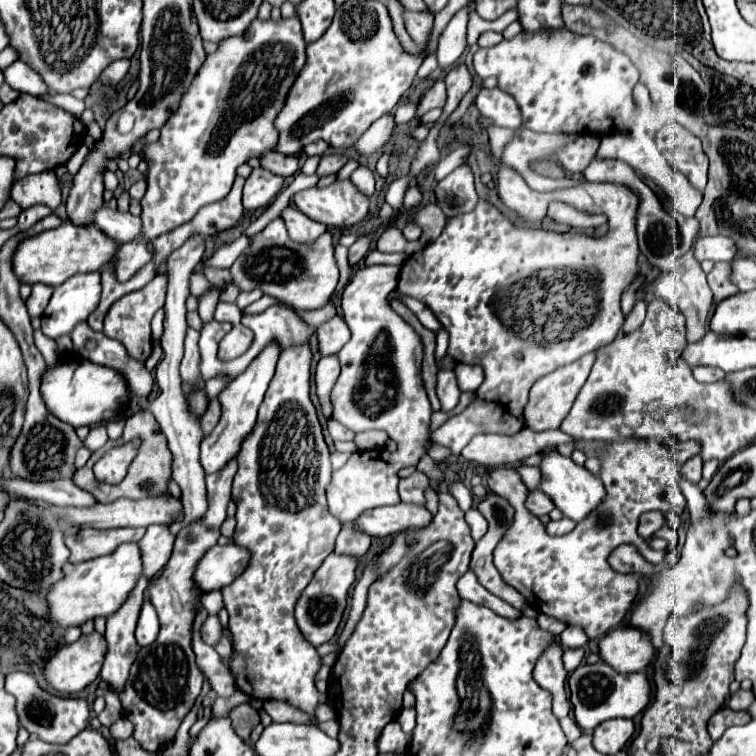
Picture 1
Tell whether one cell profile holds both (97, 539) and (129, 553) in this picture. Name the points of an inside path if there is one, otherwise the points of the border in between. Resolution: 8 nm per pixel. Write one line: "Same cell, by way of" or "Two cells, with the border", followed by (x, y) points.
Two cells, with the border (69, 561), (71, 563), (87, 562), (94, 558), (111, 554), (111, 551), (114, 551), (122, 544), (138, 543)

